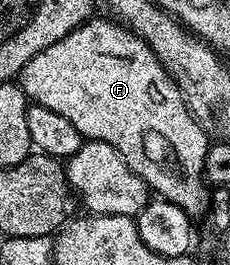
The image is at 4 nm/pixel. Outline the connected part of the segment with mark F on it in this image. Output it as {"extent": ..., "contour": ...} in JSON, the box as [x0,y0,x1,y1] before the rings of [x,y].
{"extent":[20,20,212,219],"contour":[[[87,20],[64,39],[52,43],[40,55],[36,55],[23,67],[20,74],[22,90],[31,102],[64,115],[72,127],[86,141],[103,141],[116,147],[124,163],[140,179],[145,181],[159,198],[171,201],[187,213],[191,219],[205,214],[212,200],[211,190],[204,180],[206,153],[210,150],[211,138],[196,123],[188,111],[176,83],[164,71],[156,55],[146,43],[125,25],[113,20]]]}

